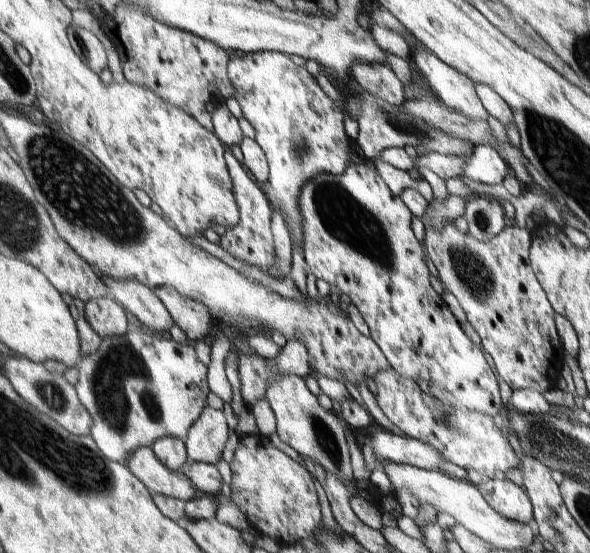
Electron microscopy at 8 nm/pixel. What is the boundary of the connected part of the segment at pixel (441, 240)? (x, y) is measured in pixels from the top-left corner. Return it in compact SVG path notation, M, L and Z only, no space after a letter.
M446 222L440 232L438 232L438 230L426 230L426 234L424 234L424 250L426 250L428 258L432 260L436 272L438 272L438 278L442 280L444 288L458 300L458 304L460 304L460 308L464 310L470 326L472 326L472 328L476 330L476 334L480 336L480 348L484 350L484 354L486 354L488 358L492 358L494 370L496 370L498 378L500 378L508 388L512 388L512 392L514 392L514 390L536 390L536 392L542 394L542 392L546 392L546 390L552 390L552 388L556 386L556 380L560 378L560 370L564 368L564 354L566 354L566 352L564 352L564 346L562 346L562 342L560 342L560 336L558 336L558 332L556 332L556 324L554 324L554 314L556 314L556 312L554 312L554 308L550 306L544 290L540 288L540 284L538 284L538 280L536 280L536 276L534 276L534 272L532 272L532 268L530 268L530 258L528 258L530 232L524 230L524 228L516 228L516 226L504 226L502 232L498 232L492 240L480 244L480 242L476 242L470 234L460 234L460 232L456 232L456 230L452 228L452 222Z

